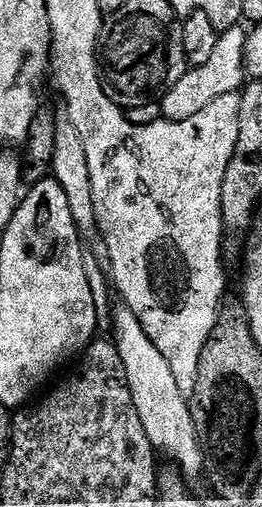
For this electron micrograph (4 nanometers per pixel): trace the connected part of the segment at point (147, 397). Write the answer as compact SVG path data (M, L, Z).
M125 304L115 305L112 310L113 322L112 341L120 352L128 388L132 392L132 404L136 404L136 412L140 416L140 424L144 424L148 440L159 455L167 454L174 461L171 463L187 479L193 480L202 470L204 451L198 440L187 395L180 392L172 377L172 367L168 365L168 360L164 360L160 348L148 340L148 332L144 332L140 320L136 320L136 312L132 312L132 308Z

